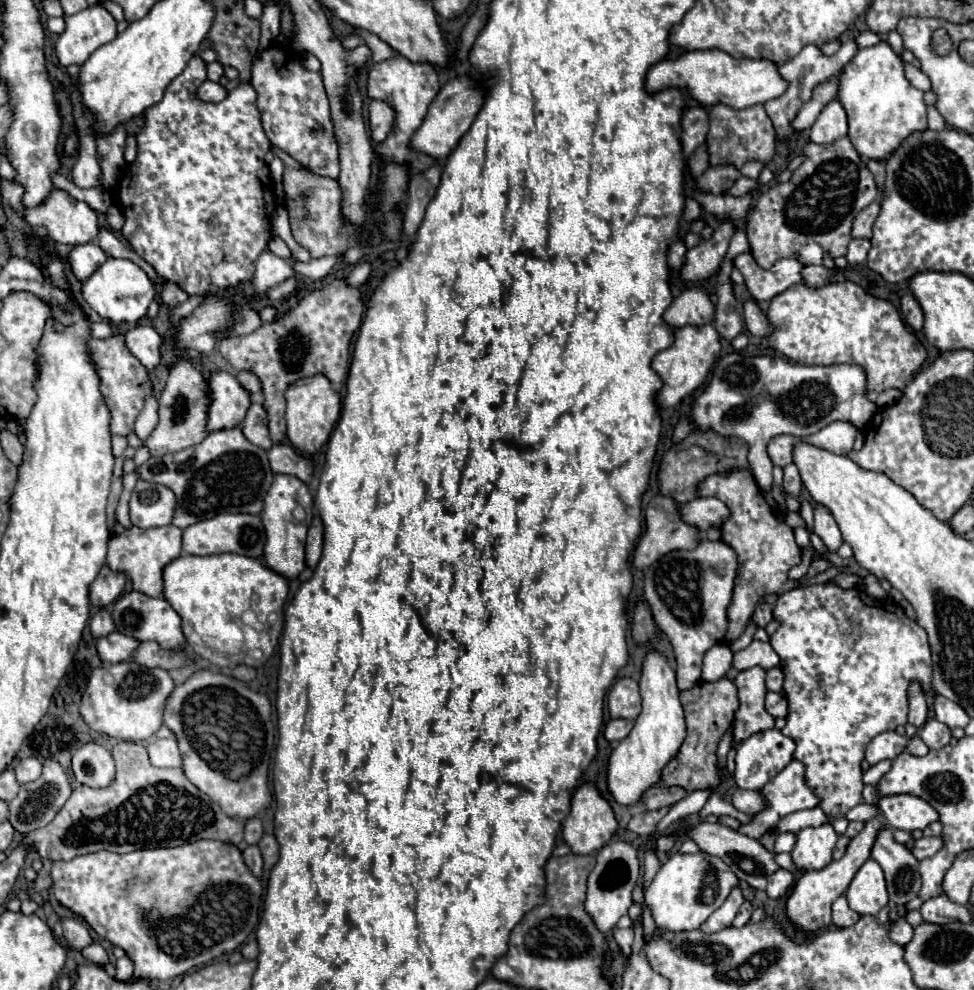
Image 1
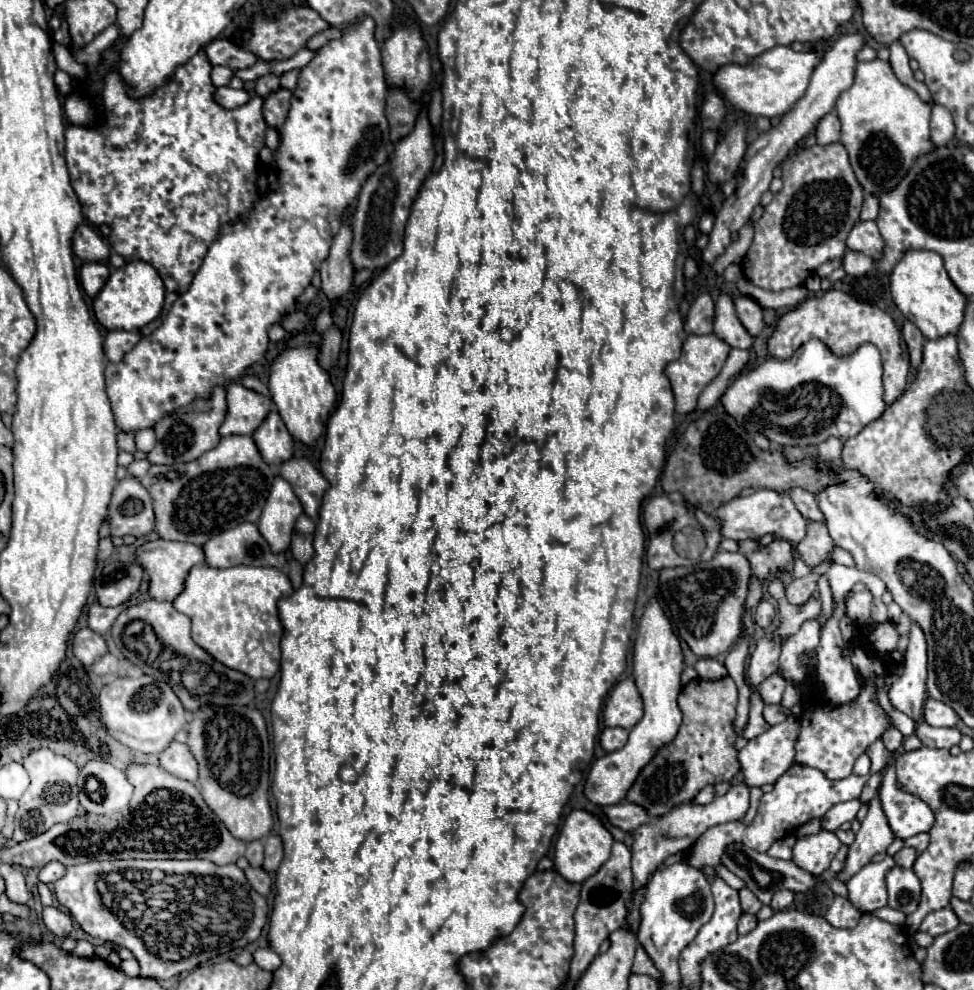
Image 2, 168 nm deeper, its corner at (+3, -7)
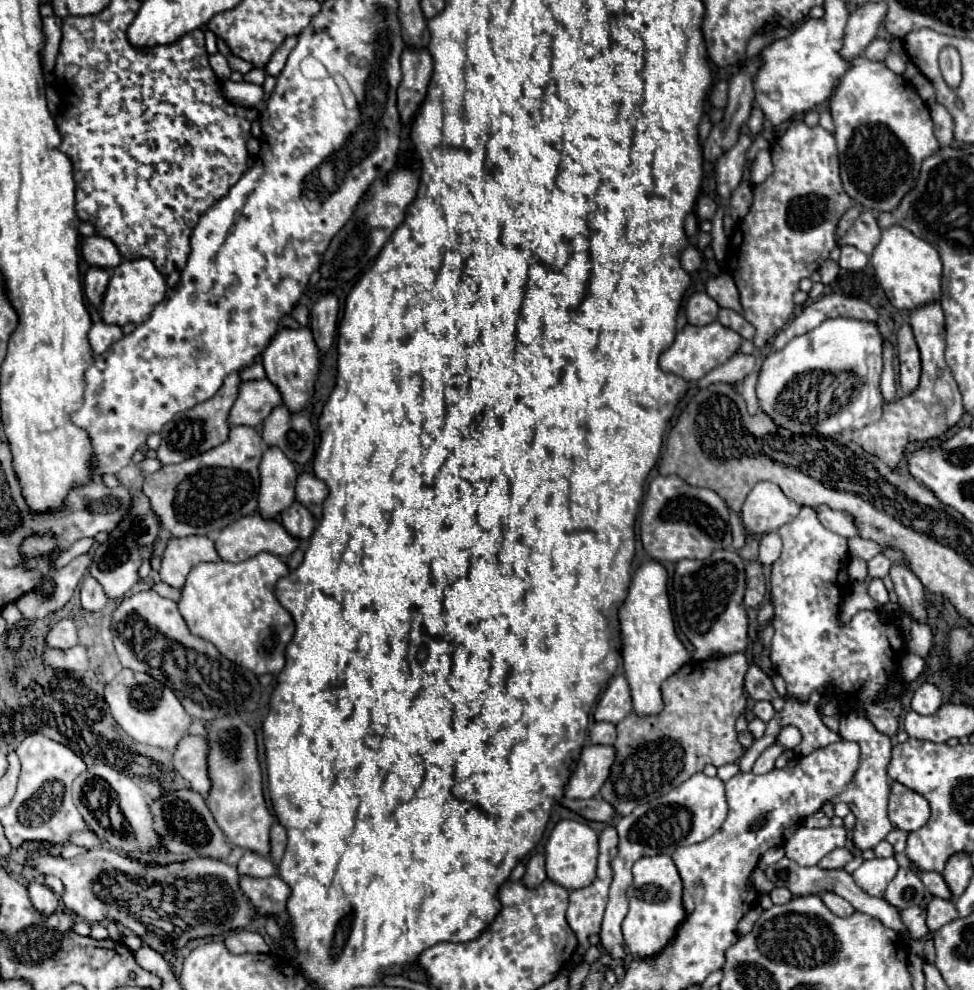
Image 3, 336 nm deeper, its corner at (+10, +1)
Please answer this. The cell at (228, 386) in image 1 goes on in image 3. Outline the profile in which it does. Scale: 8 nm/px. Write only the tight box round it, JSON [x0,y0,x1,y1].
[231,381,283,427]

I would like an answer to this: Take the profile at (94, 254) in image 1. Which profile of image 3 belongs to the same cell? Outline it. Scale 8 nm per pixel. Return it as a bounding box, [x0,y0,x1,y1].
[83,267,109,307]

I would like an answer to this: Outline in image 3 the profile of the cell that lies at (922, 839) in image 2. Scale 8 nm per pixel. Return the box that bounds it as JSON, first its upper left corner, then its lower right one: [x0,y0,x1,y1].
[887,829,907,855]

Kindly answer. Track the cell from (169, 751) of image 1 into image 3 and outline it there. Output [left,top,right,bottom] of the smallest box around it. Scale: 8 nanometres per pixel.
[173,735,209,799]

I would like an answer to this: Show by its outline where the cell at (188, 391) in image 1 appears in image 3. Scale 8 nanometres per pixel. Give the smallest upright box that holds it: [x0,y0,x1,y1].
[157,373,241,465]

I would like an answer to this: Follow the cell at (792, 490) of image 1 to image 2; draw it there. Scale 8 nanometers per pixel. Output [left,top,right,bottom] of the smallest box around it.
[788,487,824,523]

